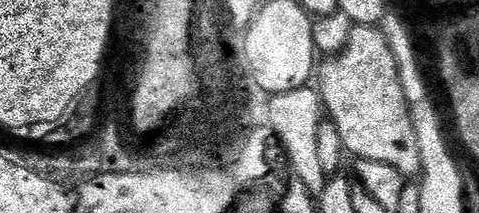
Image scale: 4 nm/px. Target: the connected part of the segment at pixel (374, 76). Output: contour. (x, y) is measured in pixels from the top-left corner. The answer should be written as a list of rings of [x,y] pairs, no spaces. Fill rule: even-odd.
[[[355,26],[345,48],[340,53],[327,57],[325,61],[323,66],[321,63],[316,82],[319,82],[317,85],[320,87],[325,113],[329,121],[336,124],[345,153],[355,154],[355,159],[363,162],[388,164],[404,176],[417,175],[422,168],[420,144],[416,140],[392,48],[388,48],[388,40],[381,29],[373,26]]]

